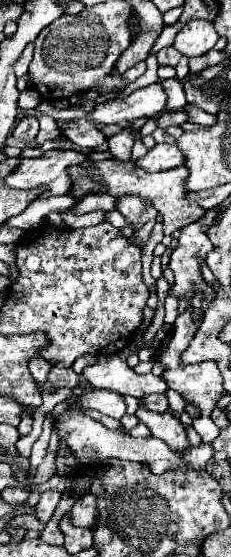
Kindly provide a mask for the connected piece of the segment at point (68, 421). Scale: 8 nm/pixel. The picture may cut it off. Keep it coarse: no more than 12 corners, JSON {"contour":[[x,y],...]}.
{"contour":[[59,413],[59,439],[87,459],[145,461],[151,471],[205,469],[213,445],[173,451],[79,413]]}

